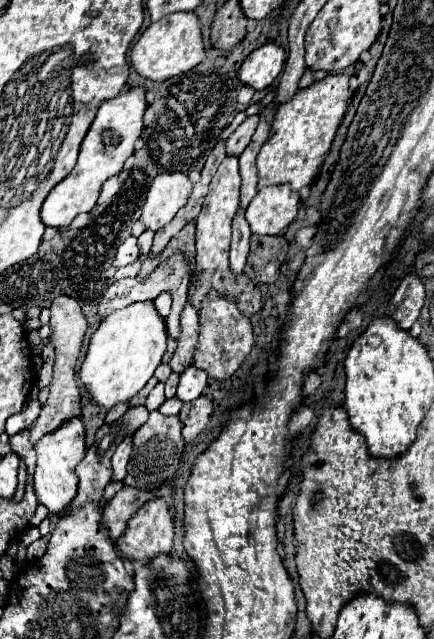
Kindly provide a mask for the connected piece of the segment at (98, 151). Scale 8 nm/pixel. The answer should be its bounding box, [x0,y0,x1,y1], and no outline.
[41,86,147,228]

